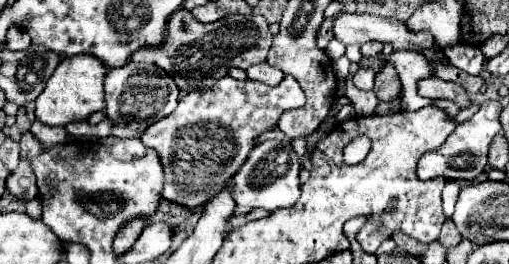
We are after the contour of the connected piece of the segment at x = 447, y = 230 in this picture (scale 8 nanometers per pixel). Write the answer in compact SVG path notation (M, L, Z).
M451 219L445 221L445 225L443 225L443 229L441 229L441 235L439 235L439 241L441 241L445 247L453 247L453 245L457 245L457 243L461 241L461 235L459 235L459 231L455 229L455 223L451 223Z

